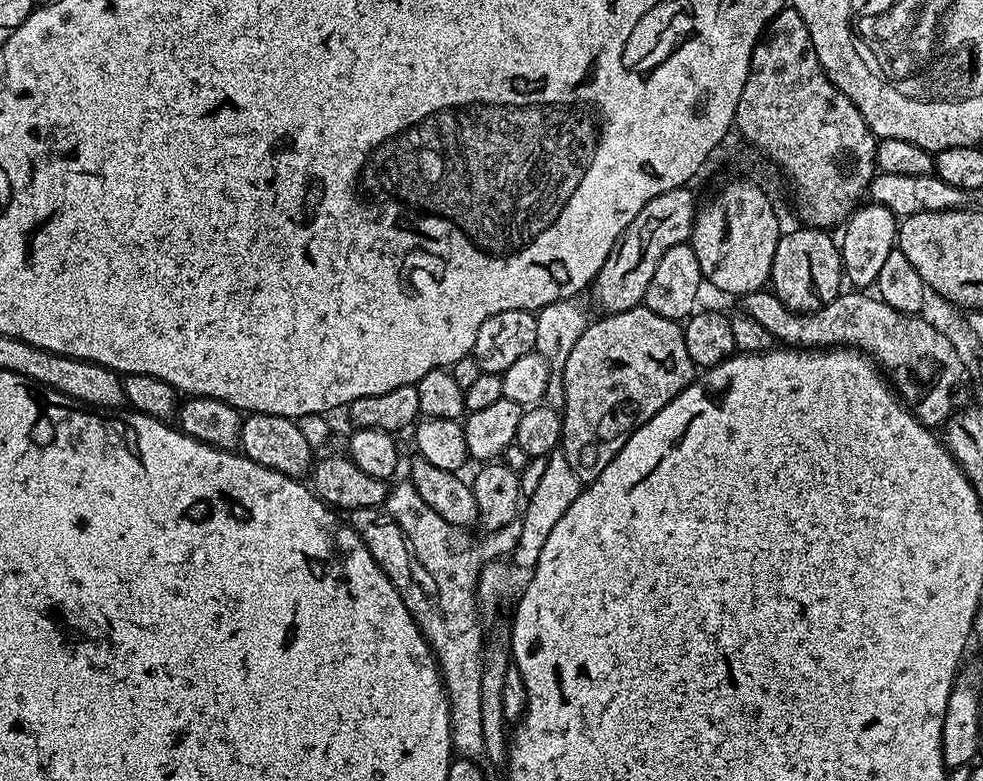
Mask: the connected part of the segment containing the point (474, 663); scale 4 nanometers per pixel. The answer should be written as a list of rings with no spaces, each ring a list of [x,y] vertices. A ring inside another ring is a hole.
[[[409,482],[403,484],[393,483],[391,485],[387,498],[378,506],[370,506],[369,508],[359,508],[356,512],[351,513],[350,523],[352,529],[362,538],[364,545],[370,550],[370,554],[374,558],[374,562],[378,562],[378,566],[388,577],[390,582],[394,582],[394,586],[398,590],[398,594],[402,598],[402,602],[406,602],[406,610],[410,610],[412,617],[416,619],[416,624],[422,630],[422,634],[428,640],[432,652],[436,655],[436,662],[440,666],[440,677],[444,679],[444,689],[448,695],[448,705],[450,706],[450,730],[452,731],[452,747],[461,757],[464,758],[480,758],[484,756],[484,743],[482,742],[482,670],[484,669],[484,649],[486,647],[486,636],[480,633],[480,620],[476,617],[476,608],[478,609],[477,599],[477,575],[485,561],[484,555],[487,554],[488,548],[484,544],[468,545],[469,534],[463,527],[456,527],[450,522],[446,522],[444,518],[440,518],[438,514],[426,506],[422,502],[421,495],[415,492],[415,488]]]

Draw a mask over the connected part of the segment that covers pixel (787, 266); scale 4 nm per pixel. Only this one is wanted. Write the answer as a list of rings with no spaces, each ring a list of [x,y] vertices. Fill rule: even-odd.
[[[799,226],[793,232],[785,231],[778,242],[778,250],[774,254],[772,263],[772,274],[770,277],[771,291],[775,292],[780,301],[787,308],[795,312],[816,312],[826,307],[842,291],[842,277],[844,276],[843,258],[841,256],[841,245],[831,240],[829,233],[822,228],[811,226]]]

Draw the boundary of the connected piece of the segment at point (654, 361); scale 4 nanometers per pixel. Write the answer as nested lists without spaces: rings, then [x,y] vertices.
[[[643,306],[610,312],[599,318],[601,320],[593,319],[582,338],[574,342],[563,370],[562,451],[566,462],[570,462],[570,470],[578,474],[581,482],[597,480],[628,439],[679,392],[686,390],[698,372],[690,358],[690,350],[686,350],[683,327],[677,321],[662,318],[662,314],[654,314],[654,310]]]

